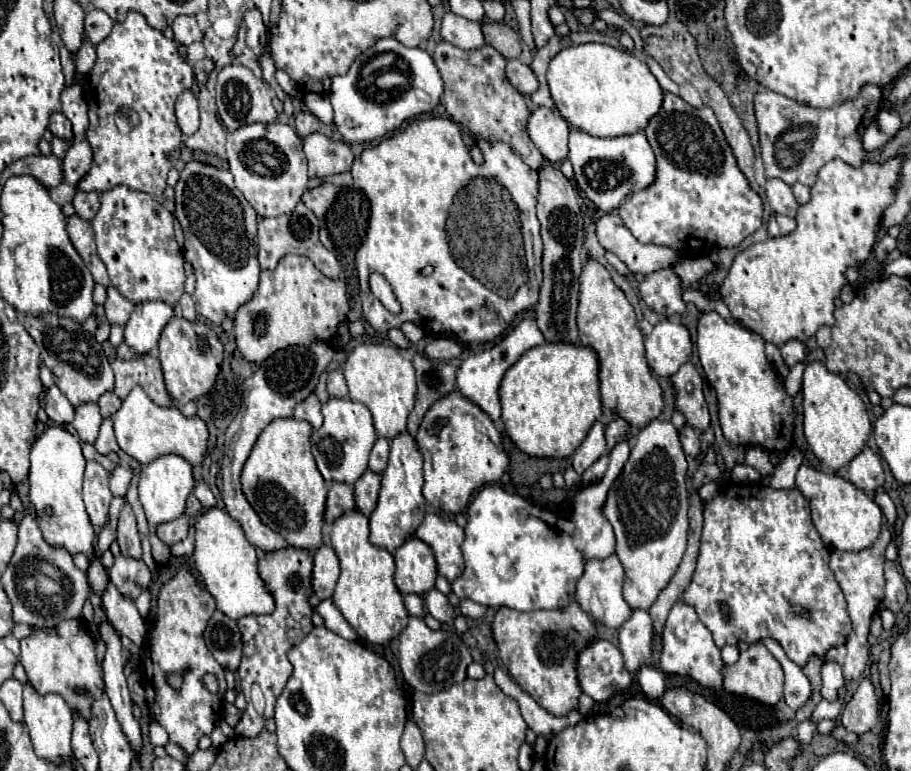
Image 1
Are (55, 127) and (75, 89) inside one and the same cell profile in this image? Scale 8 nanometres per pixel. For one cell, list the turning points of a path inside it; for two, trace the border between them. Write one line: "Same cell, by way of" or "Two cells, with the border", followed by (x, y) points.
Two cells, with the border (61, 111), (64, 113), (64, 116), (66, 116), (66, 118), (68, 118), (68, 120), (70, 120), (70, 122), (72, 123), (73, 139)

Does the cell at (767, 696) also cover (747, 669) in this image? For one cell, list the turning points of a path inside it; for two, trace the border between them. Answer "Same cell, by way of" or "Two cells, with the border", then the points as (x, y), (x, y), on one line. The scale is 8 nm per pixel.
Same cell, by way of (765, 687)

